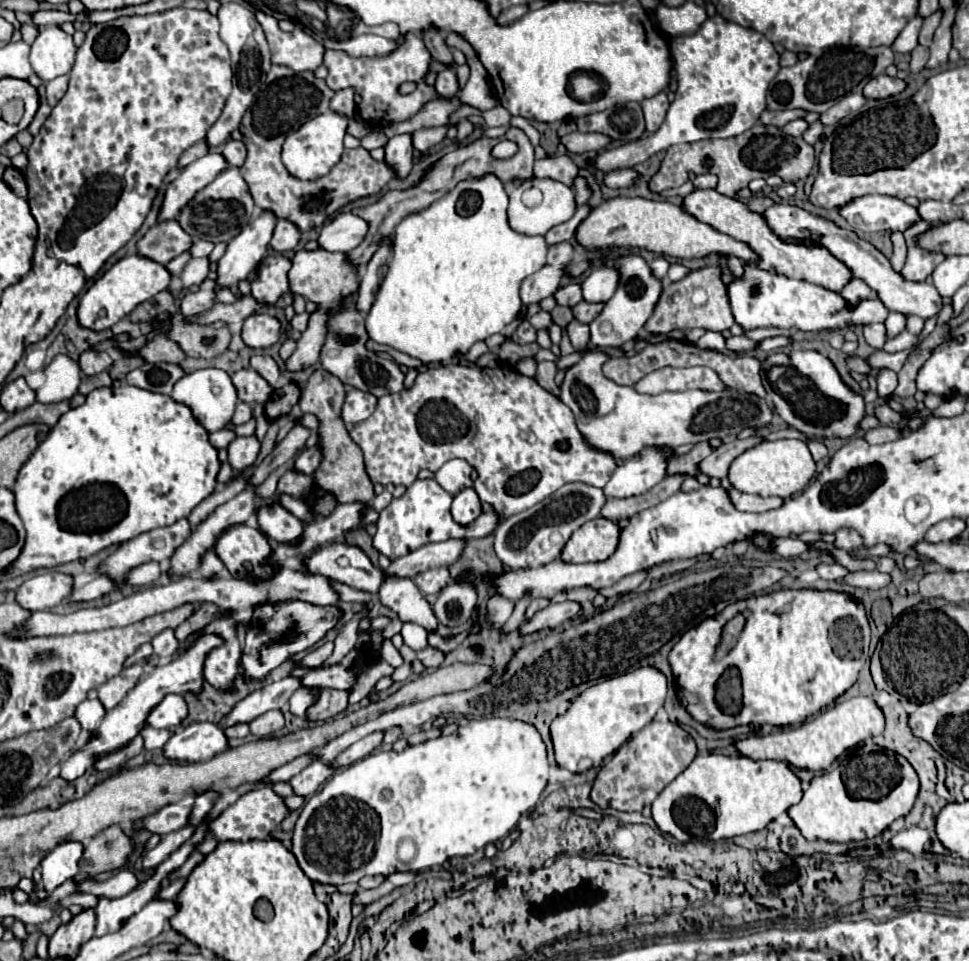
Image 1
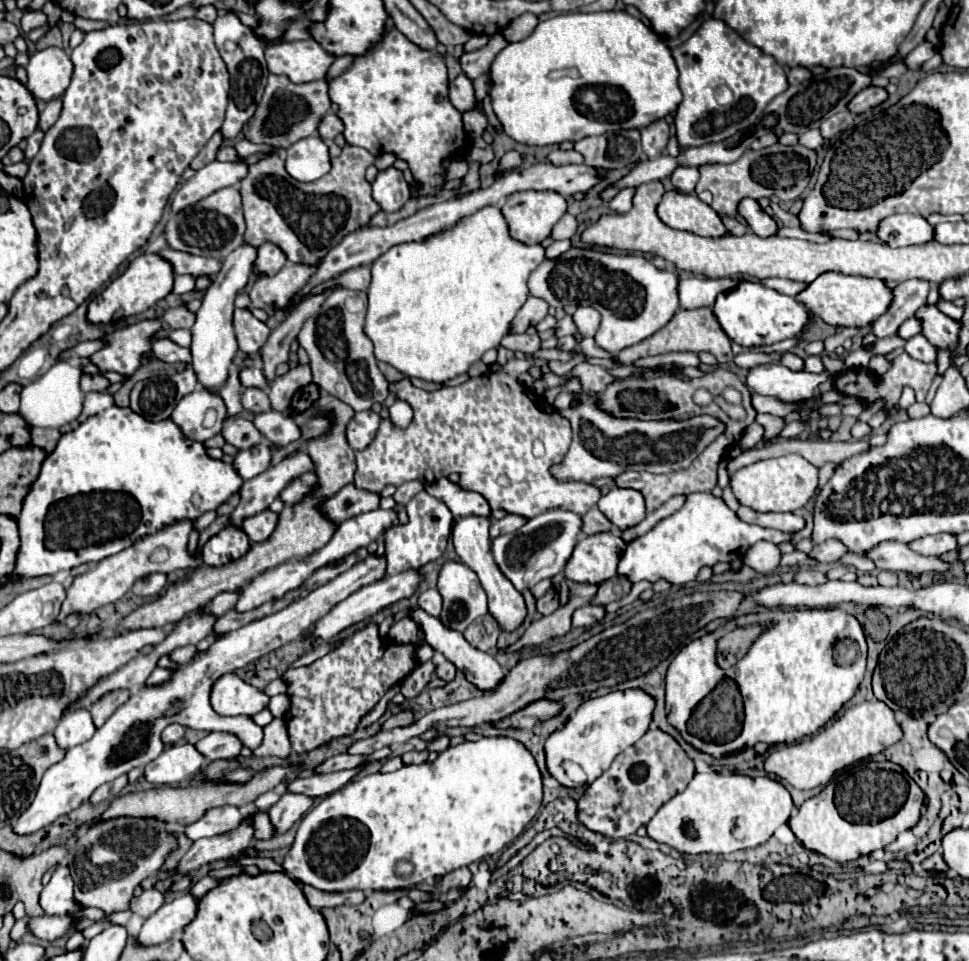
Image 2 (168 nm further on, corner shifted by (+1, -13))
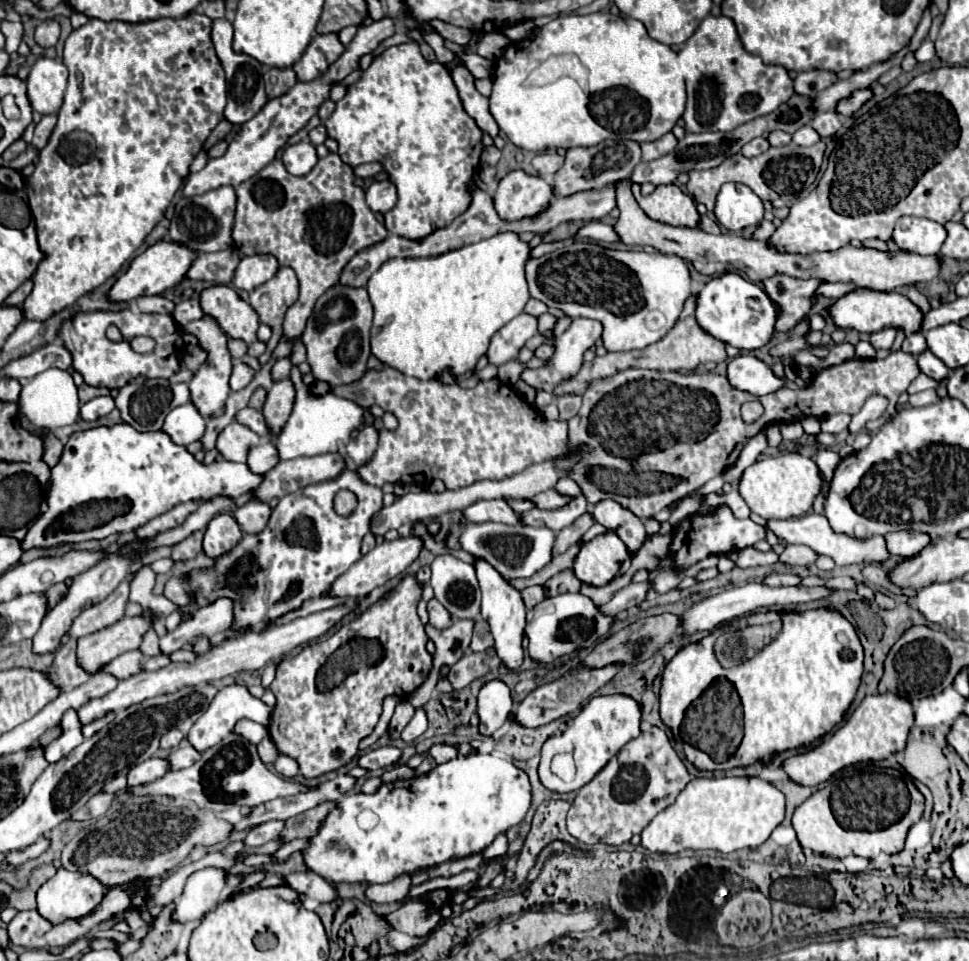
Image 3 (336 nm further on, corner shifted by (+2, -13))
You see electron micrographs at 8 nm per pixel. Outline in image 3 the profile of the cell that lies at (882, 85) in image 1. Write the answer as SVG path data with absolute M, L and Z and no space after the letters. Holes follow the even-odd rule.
M859 89L855 93L851 93L847 99L841 99L837 105L837 113L841 115L853 115L863 103L867 103L873 97L871 89Z

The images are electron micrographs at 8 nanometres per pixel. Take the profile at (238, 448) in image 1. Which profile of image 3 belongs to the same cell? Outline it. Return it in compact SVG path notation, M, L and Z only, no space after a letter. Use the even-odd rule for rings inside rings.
M269 441L253 447L247 455L247 467L257 475L265 475L277 463L279 463L279 455L275 451L275 445L269 443Z

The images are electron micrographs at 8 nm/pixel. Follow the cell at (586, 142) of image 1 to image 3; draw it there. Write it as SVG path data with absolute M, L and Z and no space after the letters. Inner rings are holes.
M547 151L547 153L535 155L535 159L533 159L533 167L537 169L537 173L539 173L541 177L553 175L555 171L559 171L561 165L563 165L563 157L557 155L555 151Z

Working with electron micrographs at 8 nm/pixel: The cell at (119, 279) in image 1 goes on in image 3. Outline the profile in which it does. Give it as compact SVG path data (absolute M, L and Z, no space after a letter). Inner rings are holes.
M159 241L159 243L155 243L153 247L149 247L147 251L143 251L141 255L137 255L131 261L129 269L111 287L109 299L113 303L121 303L121 301L137 299L139 295L161 295L161 293L165 293L167 289L177 287L185 279L185 273L189 269L193 257L195 257L195 253L189 251L187 247L181 247L181 245L171 243L171 241L169 243Z

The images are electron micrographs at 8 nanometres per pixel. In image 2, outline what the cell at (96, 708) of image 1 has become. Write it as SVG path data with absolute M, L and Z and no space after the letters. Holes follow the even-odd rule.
M78 709L60 719L60 723L54 729L54 739L60 749L68 751L68 749L88 741L94 735L94 731L96 731L96 727L92 723L90 713L86 709Z

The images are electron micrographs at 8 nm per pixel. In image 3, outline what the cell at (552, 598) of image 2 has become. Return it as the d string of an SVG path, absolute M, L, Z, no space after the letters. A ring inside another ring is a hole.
M563 569L555 577L551 577L543 587L545 587L545 595L547 597L555 597L555 595L561 595L561 593L569 593L569 591L575 593L575 591L579 591L581 583L579 583L579 579L575 579L571 569Z

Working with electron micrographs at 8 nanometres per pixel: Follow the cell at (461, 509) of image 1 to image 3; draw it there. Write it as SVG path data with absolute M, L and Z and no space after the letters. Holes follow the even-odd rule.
M475 557L475 573L477 573L479 585L481 585L481 593L483 593L481 617L491 625L497 655L509 669L519 669L519 665L523 661L521 639L523 639L525 613L527 613L521 593L507 579L503 579L503 575L499 575L499 571L495 571L495 567L491 567L483 557Z

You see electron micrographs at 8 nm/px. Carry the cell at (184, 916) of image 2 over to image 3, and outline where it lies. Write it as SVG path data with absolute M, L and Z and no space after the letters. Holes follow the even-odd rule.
M207 867L189 877L185 891L171 913L173 923L191 923L203 919L205 913L213 911L221 901L225 887L225 871L217 867Z

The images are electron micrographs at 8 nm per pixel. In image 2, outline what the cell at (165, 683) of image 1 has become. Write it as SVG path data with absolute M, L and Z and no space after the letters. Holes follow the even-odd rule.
M368 555L366 559L358 561L348 571L340 573L336 579L328 581L326 585L314 589L306 597L294 601L286 609L264 617L260 621L252 621L244 625L238 631L230 631L222 635L214 645L208 647L206 653L198 655L198 659L190 661L188 665L180 667L176 675L172 677L172 683L168 687L142 687L138 693L134 693L124 705L116 709L116 713L100 727L96 729L94 737L82 745L76 745L66 751L64 759L56 765L52 765L38 787L36 799L32 805L20 815L20 819L12 825L12 831L16 835L30 835L46 825L54 823L58 817L68 815L70 811L78 809L84 801L90 799L90 795L104 783L114 781L120 775L130 773L134 767L146 767L152 759L156 759L162 753L162 741L160 733L172 725L178 723L182 727L190 729L202 729L202 731L224 731L230 735L236 735L244 747L254 751L260 747L264 731L260 725L254 723L252 717L220 717L210 707L210 691L212 685L226 673L234 673L240 667L246 667L248 663L256 661L258 657L298 639L302 633L316 623L316 619L322 619L336 603L344 601L348 595L358 591L364 585L370 585L374 581L380 581L386 575L386 555Z

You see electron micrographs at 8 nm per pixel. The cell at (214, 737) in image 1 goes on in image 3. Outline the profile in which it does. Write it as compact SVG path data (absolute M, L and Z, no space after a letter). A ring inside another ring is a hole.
M151 757L127 773L127 787L139 787L139 785L153 783L155 779L163 777L165 773L167 773L167 759Z

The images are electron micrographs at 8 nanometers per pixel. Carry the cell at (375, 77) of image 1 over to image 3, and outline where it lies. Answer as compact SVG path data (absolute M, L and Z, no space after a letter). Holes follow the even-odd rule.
M409 41L391 45L379 53L363 71L361 79L347 87L345 97L337 101L333 115L325 121L325 127L329 137L339 143L339 155L345 163L361 165L379 161L389 173L389 179L397 185L397 207L385 213L385 227L393 235L421 239L431 231L449 225L469 207L469 187L473 185L473 175L479 171L479 155L483 149L481 129L463 111L449 69L441 63L425 61L419 43Z

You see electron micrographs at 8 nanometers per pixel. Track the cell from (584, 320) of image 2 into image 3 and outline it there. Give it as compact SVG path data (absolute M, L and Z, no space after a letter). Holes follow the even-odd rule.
M575 317L571 327L557 339L555 355L549 359L549 367L525 369L521 379L535 389L553 391L561 381L573 377L583 363L583 353L595 345L601 337L601 323L587 317Z

